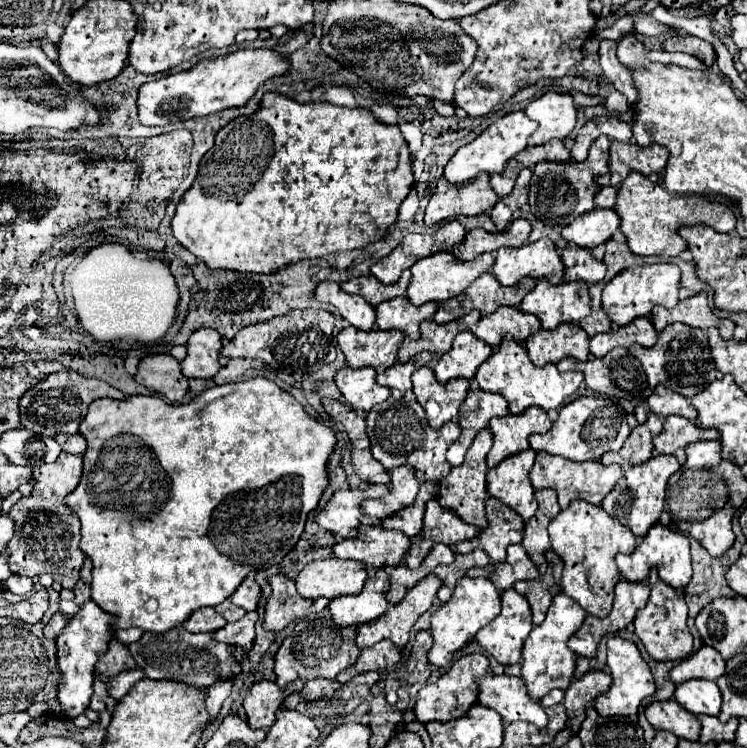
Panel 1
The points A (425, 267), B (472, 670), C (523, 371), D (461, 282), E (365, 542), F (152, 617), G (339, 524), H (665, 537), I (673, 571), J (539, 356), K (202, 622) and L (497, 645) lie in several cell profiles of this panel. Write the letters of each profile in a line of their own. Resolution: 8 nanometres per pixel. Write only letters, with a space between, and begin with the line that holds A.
A D
B
C
E
F
G
H I
J
K
L

